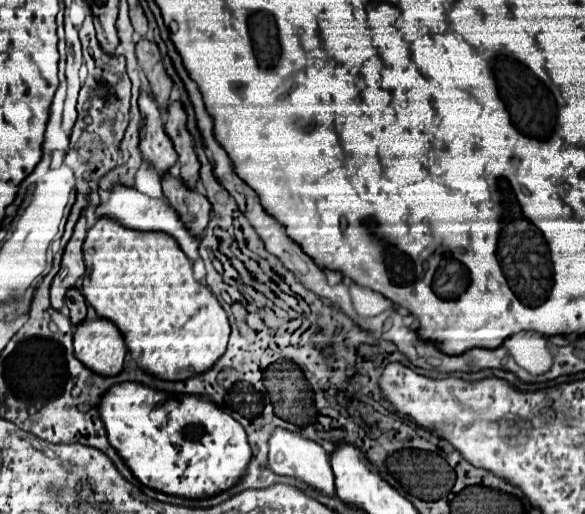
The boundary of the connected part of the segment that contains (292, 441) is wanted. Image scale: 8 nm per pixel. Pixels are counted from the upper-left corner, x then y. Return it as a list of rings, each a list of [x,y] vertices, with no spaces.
[[[276,428],[272,438],[270,438],[268,466],[278,476],[294,476],[294,478],[306,482],[308,486],[312,486],[314,490],[318,490],[326,496],[336,496],[334,474],[332,474],[332,468],[330,468],[328,454],[324,454],[324,448],[316,446],[316,442],[308,442],[306,438],[300,438],[300,434],[292,434],[288,430]]]

